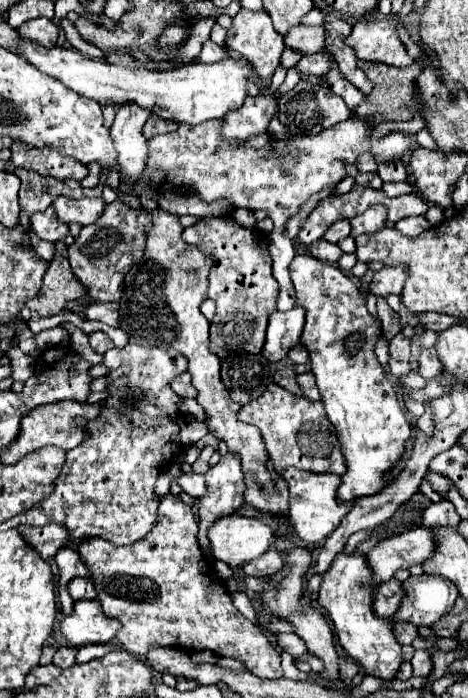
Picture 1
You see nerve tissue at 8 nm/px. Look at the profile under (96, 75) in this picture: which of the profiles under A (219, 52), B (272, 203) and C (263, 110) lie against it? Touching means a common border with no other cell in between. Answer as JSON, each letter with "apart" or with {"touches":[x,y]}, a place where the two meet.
{"A":{"touches":[213,62]},"B":{"touches":[200,123]},"C":{"touches":[235,109]}}

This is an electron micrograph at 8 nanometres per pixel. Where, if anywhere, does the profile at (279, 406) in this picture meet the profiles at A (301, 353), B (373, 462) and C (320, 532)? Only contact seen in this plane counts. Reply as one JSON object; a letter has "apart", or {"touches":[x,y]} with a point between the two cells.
{"A":"apart","B":{"touches":[337,435]},"C":{"touches":[310,471]}}

